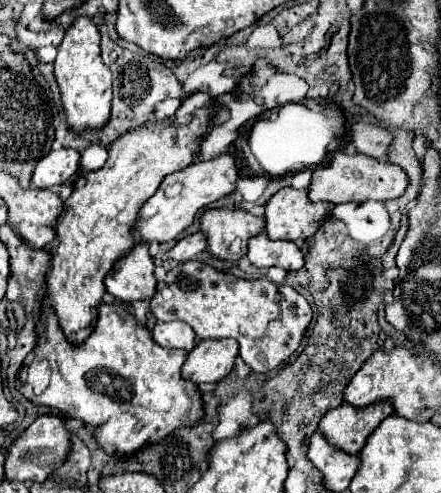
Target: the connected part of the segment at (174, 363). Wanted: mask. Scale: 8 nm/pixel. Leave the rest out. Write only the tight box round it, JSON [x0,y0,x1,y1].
[23,303,205,457]

